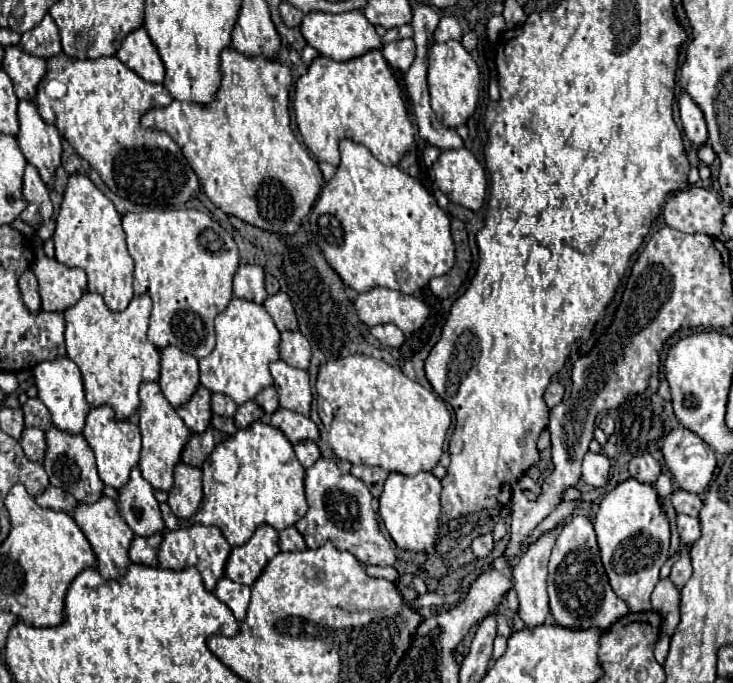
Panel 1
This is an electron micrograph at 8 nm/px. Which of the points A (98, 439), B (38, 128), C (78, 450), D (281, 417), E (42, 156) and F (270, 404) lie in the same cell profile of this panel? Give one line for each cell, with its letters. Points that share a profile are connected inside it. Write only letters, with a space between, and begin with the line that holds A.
A
B E
C
D
F

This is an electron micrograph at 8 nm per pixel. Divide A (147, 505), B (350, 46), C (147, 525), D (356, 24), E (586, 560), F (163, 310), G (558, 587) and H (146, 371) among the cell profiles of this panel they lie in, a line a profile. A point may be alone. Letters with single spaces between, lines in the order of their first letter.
A C
B D
E G
F
H

